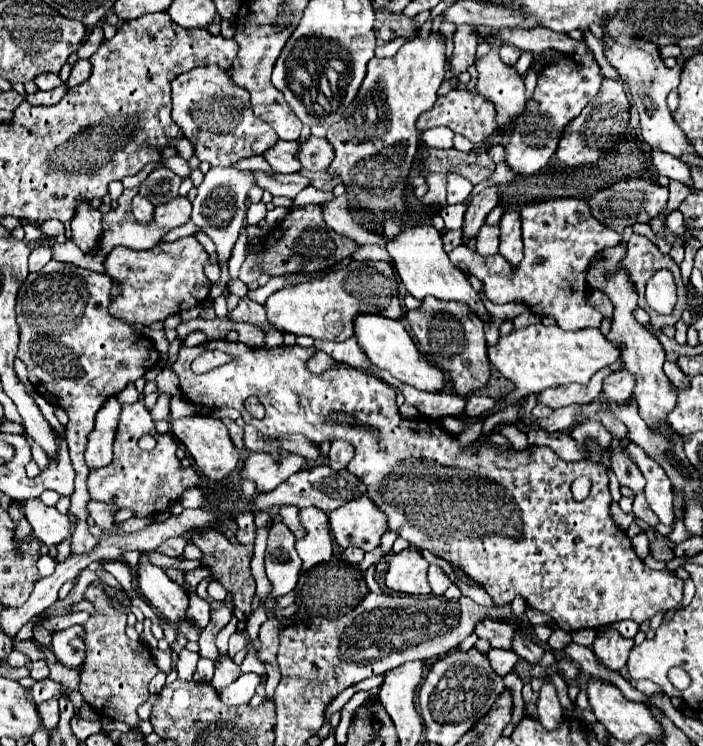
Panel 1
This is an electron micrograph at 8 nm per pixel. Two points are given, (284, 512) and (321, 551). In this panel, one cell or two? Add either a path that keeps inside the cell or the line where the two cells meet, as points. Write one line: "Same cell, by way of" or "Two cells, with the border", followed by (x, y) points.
Two cells, with the border (298, 540), (302, 539), (305, 535), (307, 535), (306, 527), (303, 527), (303, 524), (301, 523), (299, 517), (299, 508)

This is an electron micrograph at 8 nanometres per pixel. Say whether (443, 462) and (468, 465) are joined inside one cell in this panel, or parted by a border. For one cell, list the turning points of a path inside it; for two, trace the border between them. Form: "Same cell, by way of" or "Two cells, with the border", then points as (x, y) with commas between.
Same cell, by way of (456, 463)

